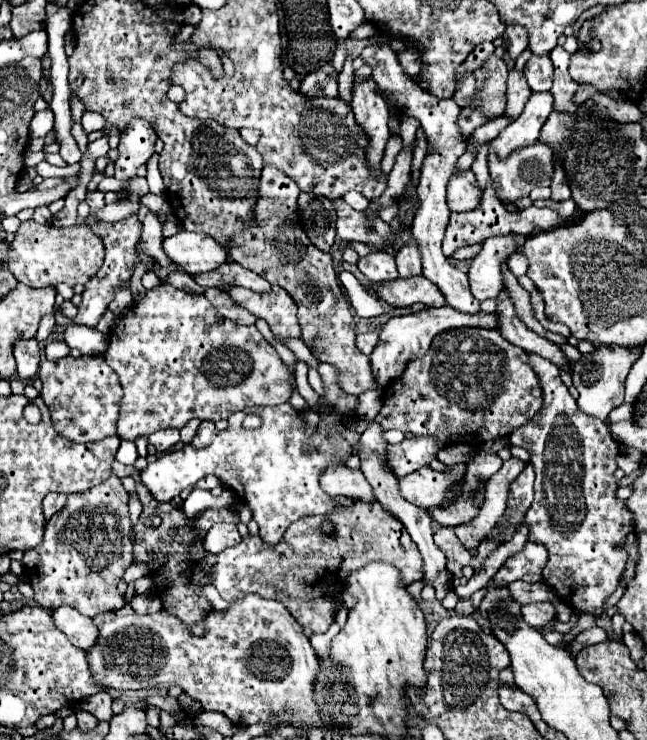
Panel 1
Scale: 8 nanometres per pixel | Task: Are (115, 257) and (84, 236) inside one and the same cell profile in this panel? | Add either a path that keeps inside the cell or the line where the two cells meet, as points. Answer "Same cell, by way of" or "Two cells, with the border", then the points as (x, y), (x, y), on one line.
Two cells, with the border (85, 286), (86, 283), (90, 282), (90, 279), (94, 278), (94, 275), (98, 274), (105, 257), (104, 242), (101, 235), (98, 235), (92, 226)

